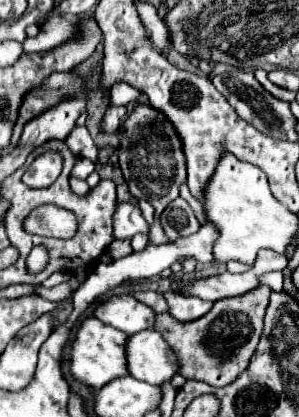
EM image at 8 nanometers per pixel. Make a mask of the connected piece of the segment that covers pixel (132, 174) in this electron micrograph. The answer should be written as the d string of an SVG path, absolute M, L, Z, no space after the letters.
M138 102L126 116L118 140L118 164L132 196L148 200L160 216L160 212L180 196L180 186L186 182L186 156L176 128L160 110L154 110L148 102Z

